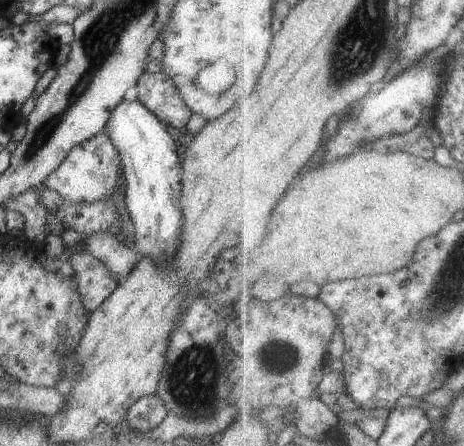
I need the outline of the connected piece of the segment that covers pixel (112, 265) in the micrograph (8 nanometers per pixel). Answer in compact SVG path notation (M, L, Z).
M96 232L85 241L88 252L96 256L102 264L106 264L114 280L126 278L140 260L132 249L126 248L114 234Z

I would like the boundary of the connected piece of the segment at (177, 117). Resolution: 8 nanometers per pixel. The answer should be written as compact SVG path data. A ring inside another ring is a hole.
M146 71L137 82L138 101L150 109L160 122L174 128L186 126L193 112L186 106L174 82L163 71Z

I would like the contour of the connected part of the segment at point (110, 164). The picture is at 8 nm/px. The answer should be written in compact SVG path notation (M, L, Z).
M105 131L79 144L68 152L62 164L52 171L43 186L66 198L74 204L94 204L104 198L111 198L121 174L119 152Z

